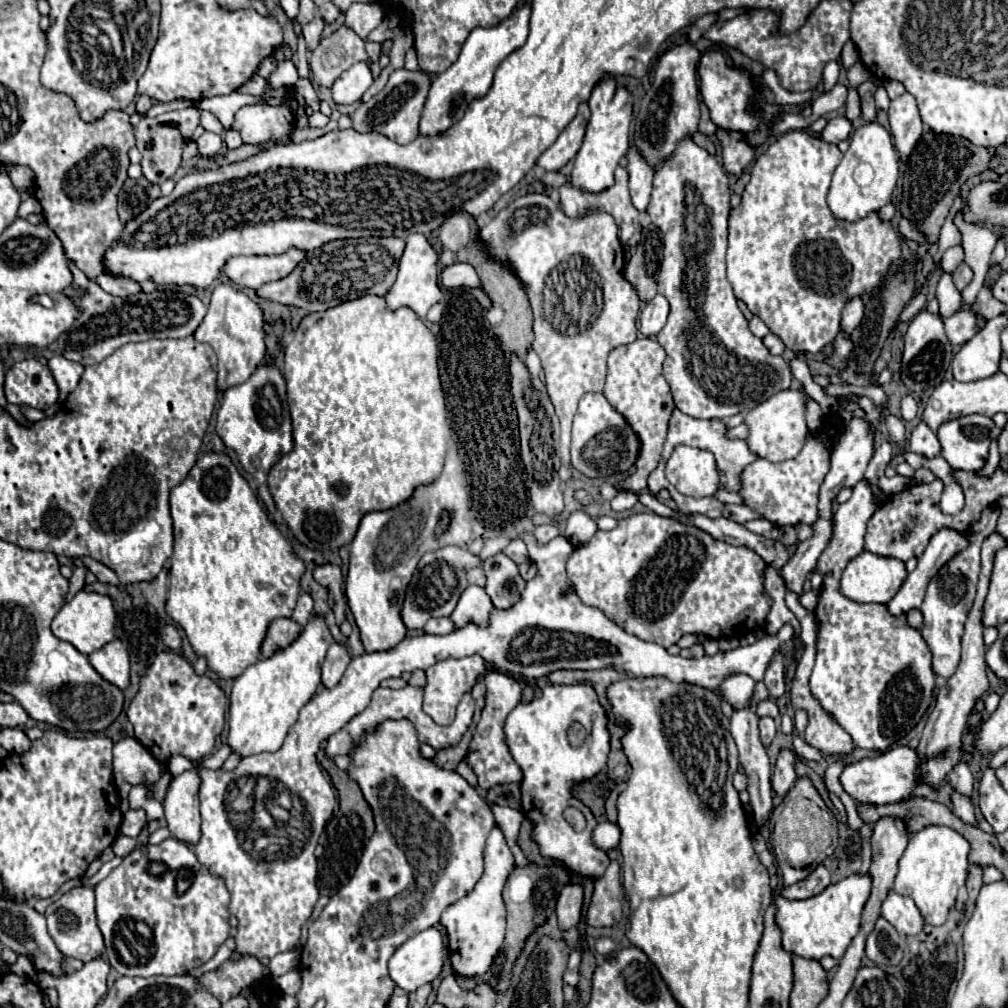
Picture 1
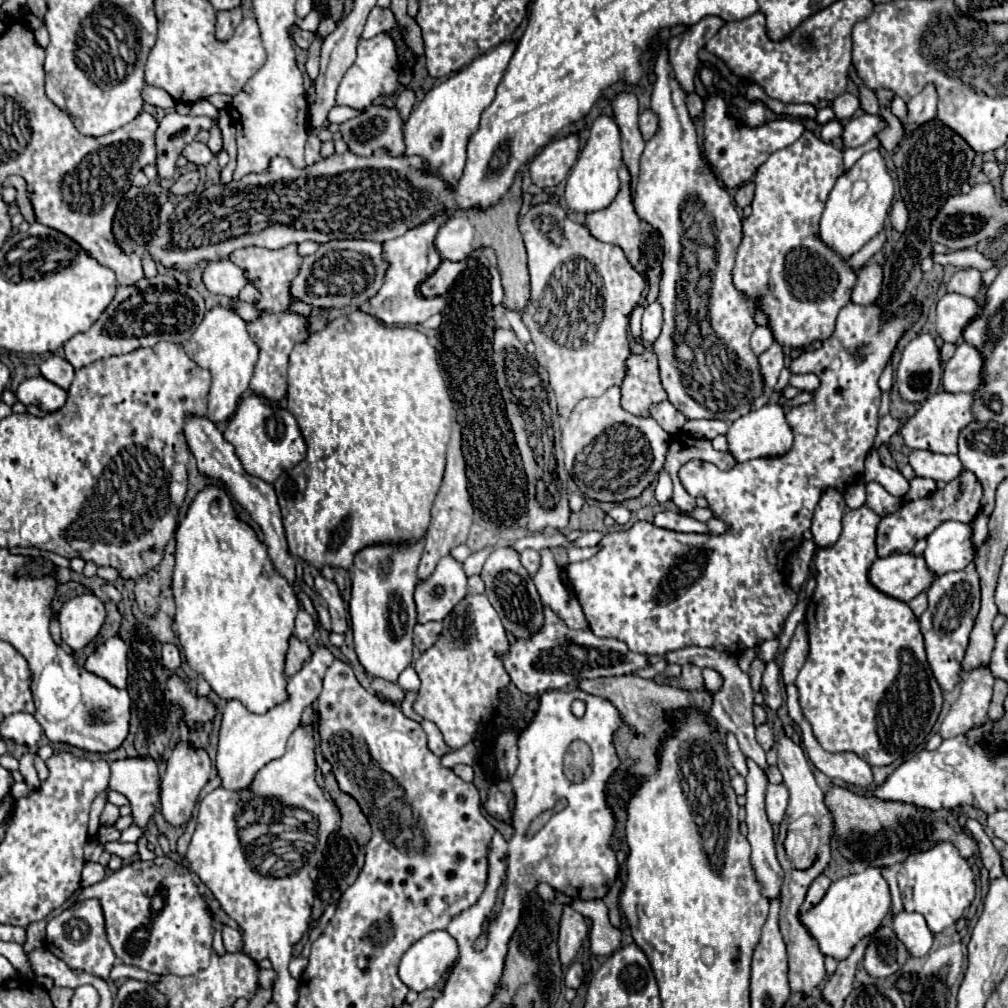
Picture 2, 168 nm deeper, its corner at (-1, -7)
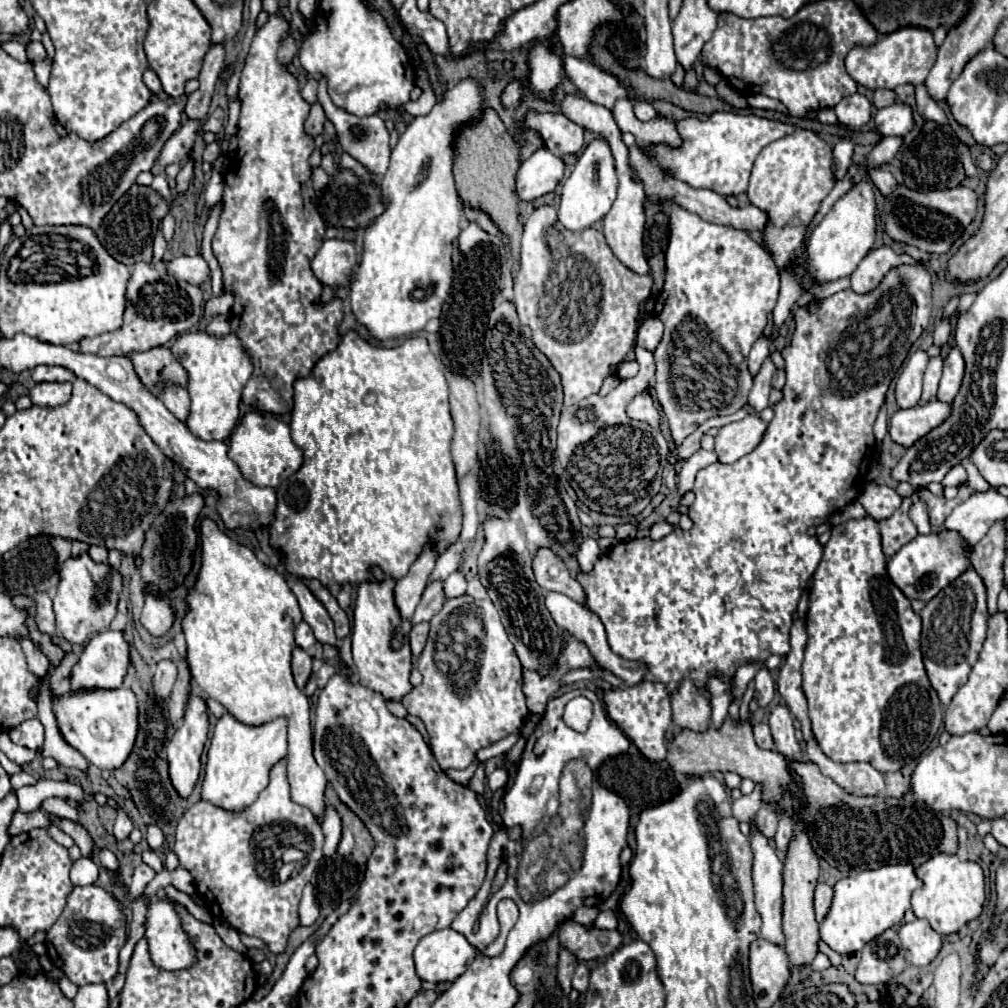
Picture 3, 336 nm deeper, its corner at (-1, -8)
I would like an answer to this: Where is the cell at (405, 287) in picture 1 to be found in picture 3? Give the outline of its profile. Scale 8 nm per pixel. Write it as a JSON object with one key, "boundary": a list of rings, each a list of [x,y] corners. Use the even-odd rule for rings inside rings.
{"boundary":[[[466,77],[456,85],[448,87],[428,115],[414,117],[408,123],[406,131],[400,135],[396,147],[392,149],[390,169],[380,183],[386,197],[390,197],[390,205],[386,213],[382,213],[382,217],[378,217],[378,221],[374,221],[374,225],[364,233],[364,251],[358,265],[358,277],[350,287],[352,313],[370,331],[370,335],[380,341],[412,335],[416,331],[422,331],[430,319],[440,317],[442,303],[446,301],[450,291],[452,241],[460,235],[462,229],[462,205],[456,195],[452,173],[456,159],[456,139],[464,127],[482,119],[484,109],[486,97],[482,83],[478,79]],[[418,287],[428,289],[430,295],[420,301],[414,299],[412,291]]]}

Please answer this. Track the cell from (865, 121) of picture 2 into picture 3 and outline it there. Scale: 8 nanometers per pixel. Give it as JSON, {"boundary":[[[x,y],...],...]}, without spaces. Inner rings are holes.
{"boundary":[[[890,105],[874,115],[874,131],[882,137],[900,137],[912,129],[912,111],[906,105]]]}

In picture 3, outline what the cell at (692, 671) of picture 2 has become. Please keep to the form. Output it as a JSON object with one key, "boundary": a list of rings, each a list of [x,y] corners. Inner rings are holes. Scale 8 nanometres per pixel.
{"boundary":[[[682,679],[678,689],[672,693],[674,725],[702,731],[710,725],[710,703],[704,693],[690,681]]]}

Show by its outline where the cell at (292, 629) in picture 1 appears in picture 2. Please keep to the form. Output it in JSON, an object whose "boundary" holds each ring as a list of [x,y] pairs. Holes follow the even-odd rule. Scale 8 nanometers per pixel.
{"boundary":[[[292,636],[290,638],[290,648],[288,648],[288,654],[286,654],[286,676],[294,676],[300,668],[302,668],[302,664],[310,658],[310,648],[308,648],[308,644],[306,642],[302,642],[302,640],[298,640],[296,636]]]}

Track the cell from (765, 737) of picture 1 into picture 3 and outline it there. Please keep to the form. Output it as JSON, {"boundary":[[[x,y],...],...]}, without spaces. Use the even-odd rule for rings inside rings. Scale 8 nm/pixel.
{"boundary":[[[768,723],[754,725],[754,739],[756,739],[756,745],[758,745],[760,749],[774,749],[774,741],[772,741]]]}

